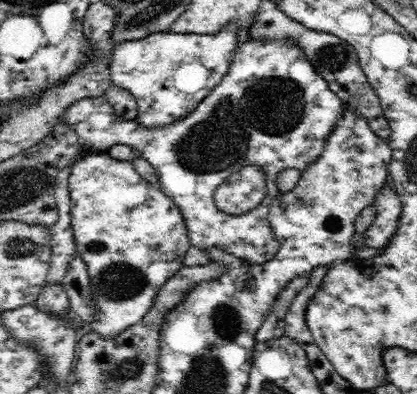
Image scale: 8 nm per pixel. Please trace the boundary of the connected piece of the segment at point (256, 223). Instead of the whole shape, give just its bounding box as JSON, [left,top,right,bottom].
[60,38,344,264]

